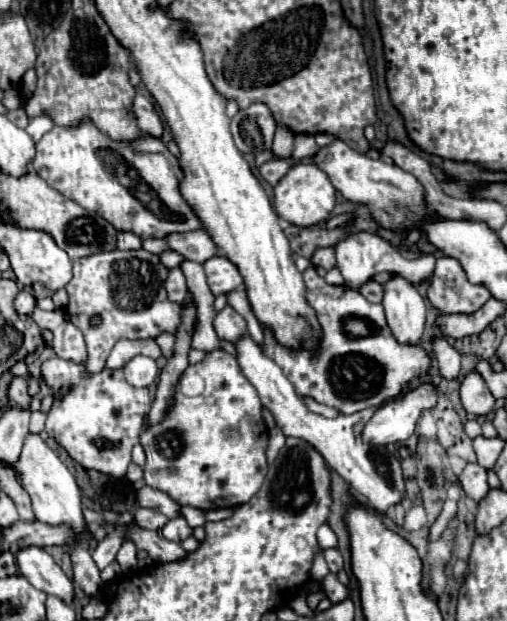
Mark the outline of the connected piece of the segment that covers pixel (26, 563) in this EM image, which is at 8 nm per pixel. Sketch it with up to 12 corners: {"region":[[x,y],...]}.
{"region":[[22,547],[16,565],[36,589],[72,599],[72,579],[40,547]]}

